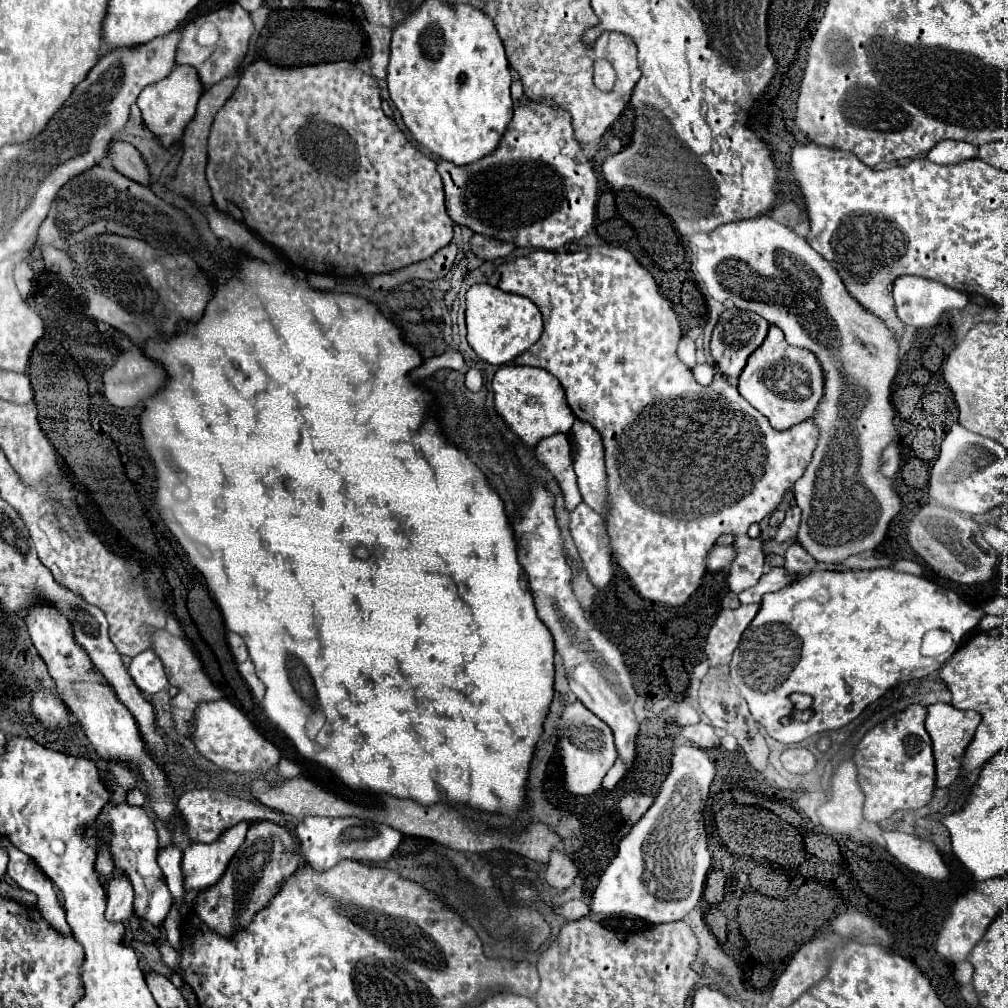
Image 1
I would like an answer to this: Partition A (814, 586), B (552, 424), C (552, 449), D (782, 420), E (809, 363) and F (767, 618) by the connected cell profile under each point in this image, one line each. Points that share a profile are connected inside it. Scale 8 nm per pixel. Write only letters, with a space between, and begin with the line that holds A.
A F
B
C
D E

